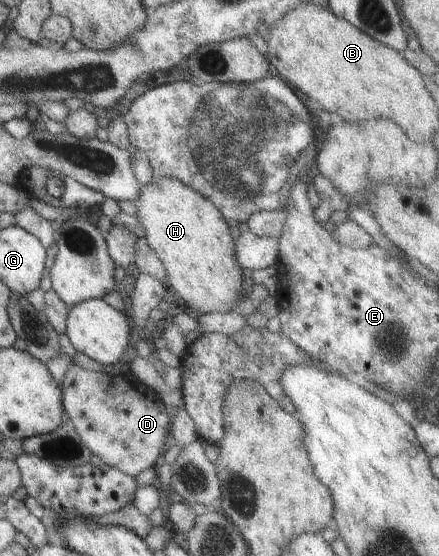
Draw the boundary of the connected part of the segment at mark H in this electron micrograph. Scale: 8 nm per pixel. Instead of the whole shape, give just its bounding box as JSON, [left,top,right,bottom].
[132,177,248,314]

